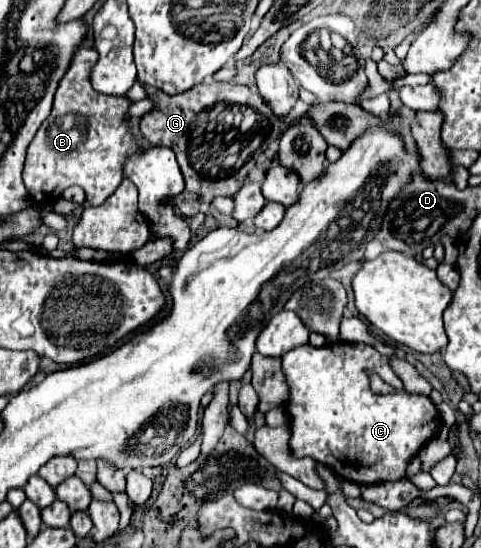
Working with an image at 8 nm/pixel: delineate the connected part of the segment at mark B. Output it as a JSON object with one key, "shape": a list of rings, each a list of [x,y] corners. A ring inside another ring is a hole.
{"shape":[[[80,48],[74,54],[72,64],[56,90],[52,114],[28,146],[22,178],[38,204],[52,204],[66,188],[78,184],[86,192],[86,202],[100,206],[122,182],[122,170],[132,150],[142,152],[142,146],[130,132],[126,120],[132,102],[126,96],[106,96],[92,88],[90,70],[96,60],[98,52],[94,48]]]}

